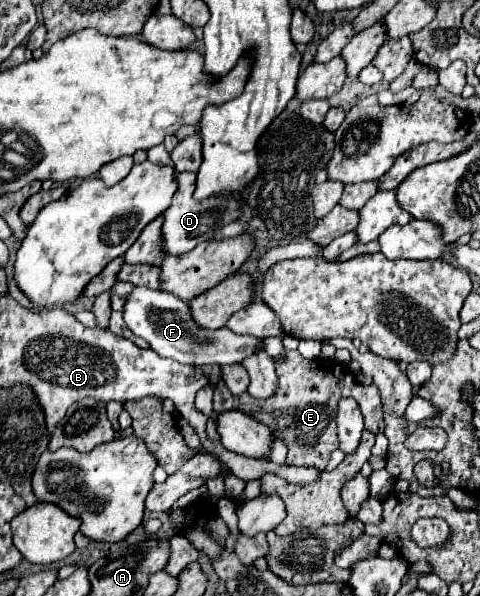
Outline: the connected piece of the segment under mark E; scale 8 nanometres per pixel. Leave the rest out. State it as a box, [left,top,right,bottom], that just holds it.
[214,350,384,470]

